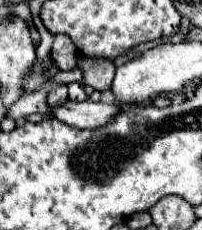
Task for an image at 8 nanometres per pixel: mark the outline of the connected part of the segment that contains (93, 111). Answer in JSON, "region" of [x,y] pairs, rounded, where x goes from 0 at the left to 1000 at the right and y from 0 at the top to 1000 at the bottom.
{"region":[[[317,439],[307,457],[248,465],[248,500],[347,552],[376,561],[465,561],[485,543],[525,543],[594,474],[574,457],[515,457],[465,439]]]}

